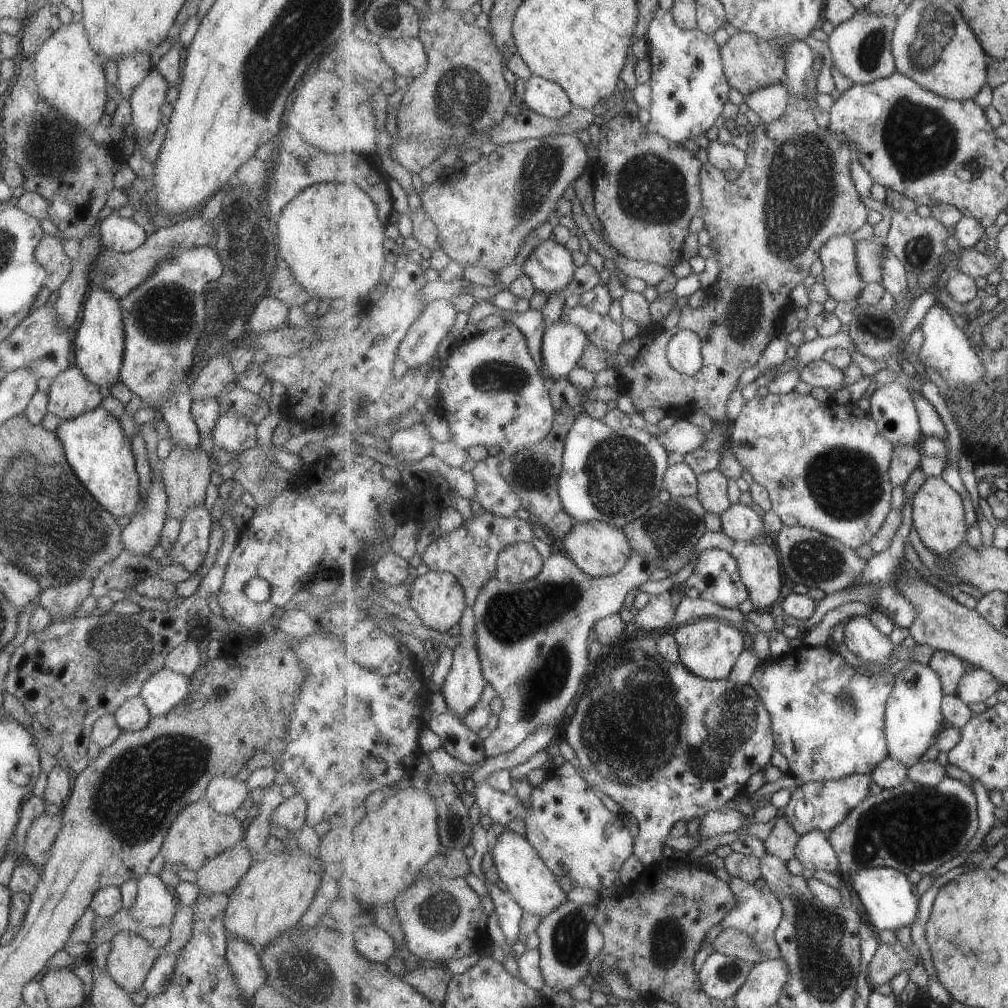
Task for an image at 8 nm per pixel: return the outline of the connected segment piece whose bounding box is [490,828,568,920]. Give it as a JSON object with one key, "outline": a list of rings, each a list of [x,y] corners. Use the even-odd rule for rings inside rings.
{"outline":[[[507,828],[490,839],[495,843],[493,860],[499,869],[501,881],[506,884],[508,891],[525,912],[537,914],[542,920],[567,901],[568,893],[559,884],[559,878],[549,870],[549,866],[539,856],[539,851],[535,850],[525,835],[517,834]]]}

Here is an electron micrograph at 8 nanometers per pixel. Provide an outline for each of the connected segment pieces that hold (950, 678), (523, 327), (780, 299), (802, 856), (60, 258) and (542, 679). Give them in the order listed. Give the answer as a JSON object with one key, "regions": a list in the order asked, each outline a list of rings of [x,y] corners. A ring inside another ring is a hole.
{"regions":[[[[934,651],[931,661],[928,663],[933,670],[941,676],[943,681],[943,692],[945,694],[957,694],[957,688],[960,688],[961,678],[968,672],[970,665],[955,656],[952,652]]],[[[529,308],[524,312],[506,311],[505,313],[505,322],[511,322],[513,326],[517,326],[525,334],[531,348],[531,354],[534,355],[535,362],[543,371],[543,364],[545,364],[543,362],[543,337],[546,331],[543,328],[543,322],[545,322],[543,312],[541,312],[541,309],[533,310]]],[[[806,100],[791,103],[779,120],[757,125],[749,134],[746,153],[747,164],[735,181],[724,179],[723,171],[710,162],[702,164],[703,204],[698,214],[710,235],[709,246],[713,246],[712,256],[720,269],[718,278],[706,290],[707,305],[693,308],[687,304],[681,309],[679,322],[670,330],[661,329],[656,324],[640,329],[636,336],[621,344],[617,354],[609,354],[589,342],[578,362],[579,368],[593,376],[605,369],[617,370],[622,376],[623,393],[631,397],[641,413],[647,408],[661,408],[665,412],[673,408],[689,408],[691,412],[702,410],[707,425],[723,426],[724,434],[733,424],[727,412],[729,398],[739,386],[743,372],[755,366],[773,339],[781,334],[791,307],[791,290],[811,274],[813,262],[820,258],[823,245],[831,237],[853,235],[869,216],[869,208],[861,200],[849,170],[854,152],[838,134],[833,134],[828,127],[821,128],[815,122]],[[685,329],[693,330],[702,338],[704,364],[693,376],[674,370],[667,359],[667,345],[673,336]]],[[[811,830],[799,839],[796,858],[809,870],[823,870],[840,874],[841,862],[831,844],[830,833],[823,830]]],[[[43,235],[41,242],[35,246],[35,260],[43,266],[47,273],[45,285],[48,290],[57,290],[69,272],[73,272],[73,259],[63,253],[62,239],[55,236]]],[[[633,550],[631,560],[625,569],[610,577],[595,578],[581,570],[571,557],[553,553],[545,561],[539,576],[523,584],[503,582],[497,577],[483,584],[479,590],[474,611],[477,617],[477,650],[483,668],[483,678],[499,692],[504,709],[498,718],[498,725],[484,740],[488,757],[511,752],[541,724],[563,720],[573,698],[577,696],[583,678],[589,674],[589,632],[594,624],[606,616],[618,613],[633,588],[645,584],[649,576],[659,568],[647,556]]]]}

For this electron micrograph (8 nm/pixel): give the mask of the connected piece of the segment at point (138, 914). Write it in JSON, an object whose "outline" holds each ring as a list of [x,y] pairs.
{"outline":[[[148,871],[136,881],[135,902],[129,910],[119,908],[109,918],[95,916],[91,922],[91,930],[99,930],[102,926],[111,926],[121,931],[138,931],[147,927],[168,927],[177,910],[175,893],[165,888],[159,875]]]}

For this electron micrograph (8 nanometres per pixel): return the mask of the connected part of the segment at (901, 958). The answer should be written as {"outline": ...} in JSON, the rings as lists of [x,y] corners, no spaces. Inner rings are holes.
{"outline":[[[898,941],[892,945],[879,943],[868,965],[868,982],[876,989],[895,978],[900,972],[908,973],[917,963],[916,951],[913,948],[905,948]]]}

